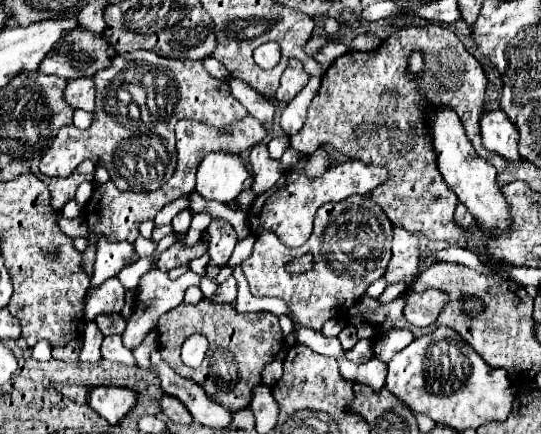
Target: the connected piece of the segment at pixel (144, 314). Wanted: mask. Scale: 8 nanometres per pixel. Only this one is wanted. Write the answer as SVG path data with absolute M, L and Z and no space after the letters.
M158 269L142 275L142 279L140 279L140 283L138 283L138 289L136 289L134 315L126 321L126 329L124 329L124 333L122 333L122 343L124 343L128 349L136 347L136 345L144 339L144 335L156 327L160 315L162 315L164 311L170 311L172 307L178 307L178 305L182 303L182 299L184 299L184 291L186 291L190 285L198 285L202 278L202 275L196 275L194 271L188 271L188 273L184 273L182 277L178 277L178 279L170 279L166 273L162 273L162 271L158 271Z

